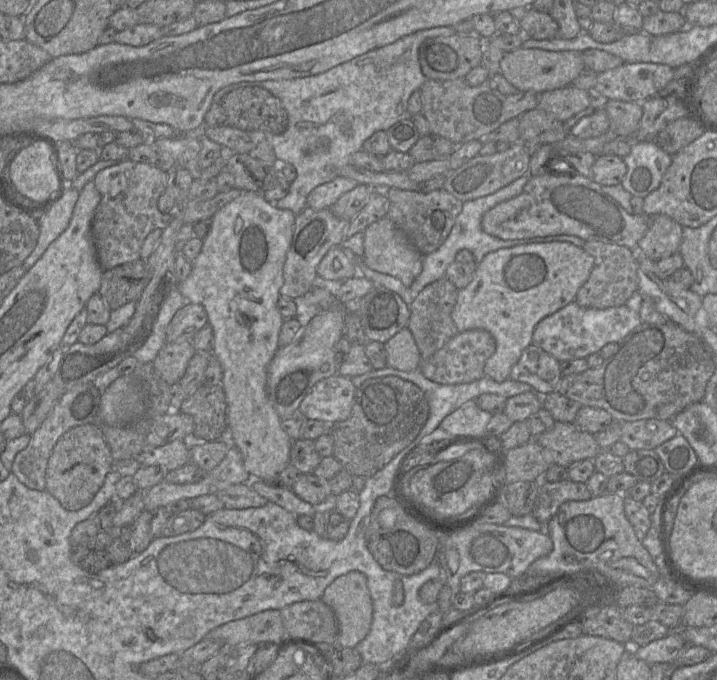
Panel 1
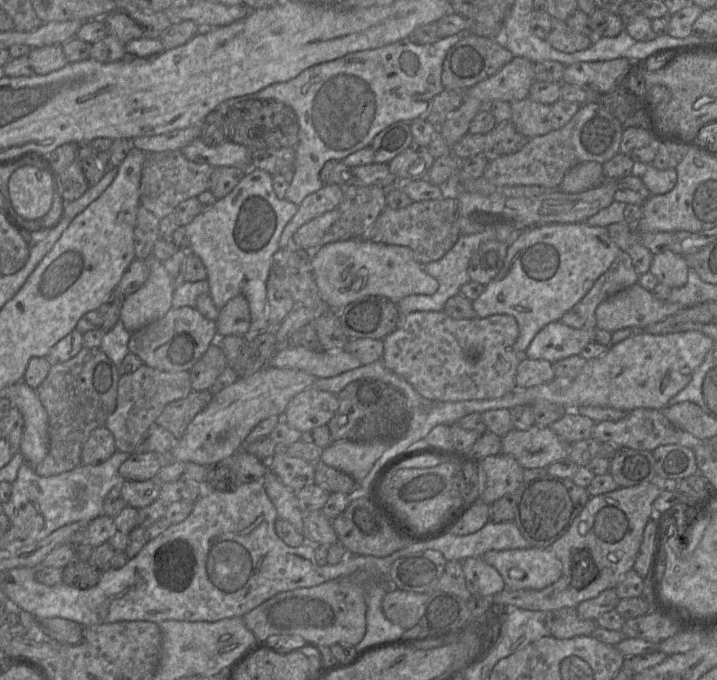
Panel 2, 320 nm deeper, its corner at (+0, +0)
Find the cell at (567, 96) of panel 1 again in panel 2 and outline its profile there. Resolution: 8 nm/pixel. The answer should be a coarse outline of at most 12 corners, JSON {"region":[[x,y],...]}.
{"region":[[511,104],[511,123],[528,139],[553,130],[551,105]]}

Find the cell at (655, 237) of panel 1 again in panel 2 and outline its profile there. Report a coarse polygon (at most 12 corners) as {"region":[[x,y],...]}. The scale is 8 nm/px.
{"region":[[664,251],[653,256],[650,271],[670,288],[687,283],[685,256]]}

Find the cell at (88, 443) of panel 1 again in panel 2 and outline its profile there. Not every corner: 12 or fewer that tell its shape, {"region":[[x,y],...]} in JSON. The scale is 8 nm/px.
{"region":[[94,429],[81,453],[82,465],[99,465],[116,452],[113,433]]}

